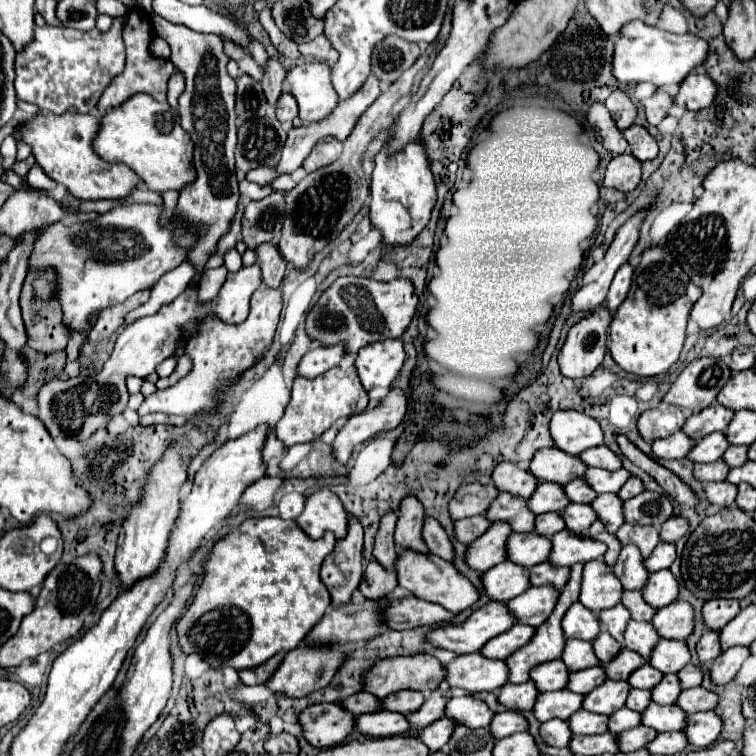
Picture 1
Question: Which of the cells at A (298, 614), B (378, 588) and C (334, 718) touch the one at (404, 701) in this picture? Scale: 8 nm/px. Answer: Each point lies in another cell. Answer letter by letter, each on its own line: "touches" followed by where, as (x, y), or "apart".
A: apart
B: apart
C: apart

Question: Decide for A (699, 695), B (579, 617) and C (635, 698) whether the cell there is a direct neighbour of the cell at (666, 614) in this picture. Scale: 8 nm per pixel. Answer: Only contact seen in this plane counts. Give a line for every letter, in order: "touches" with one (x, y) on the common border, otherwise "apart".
A: apart
B: apart
C: apart

